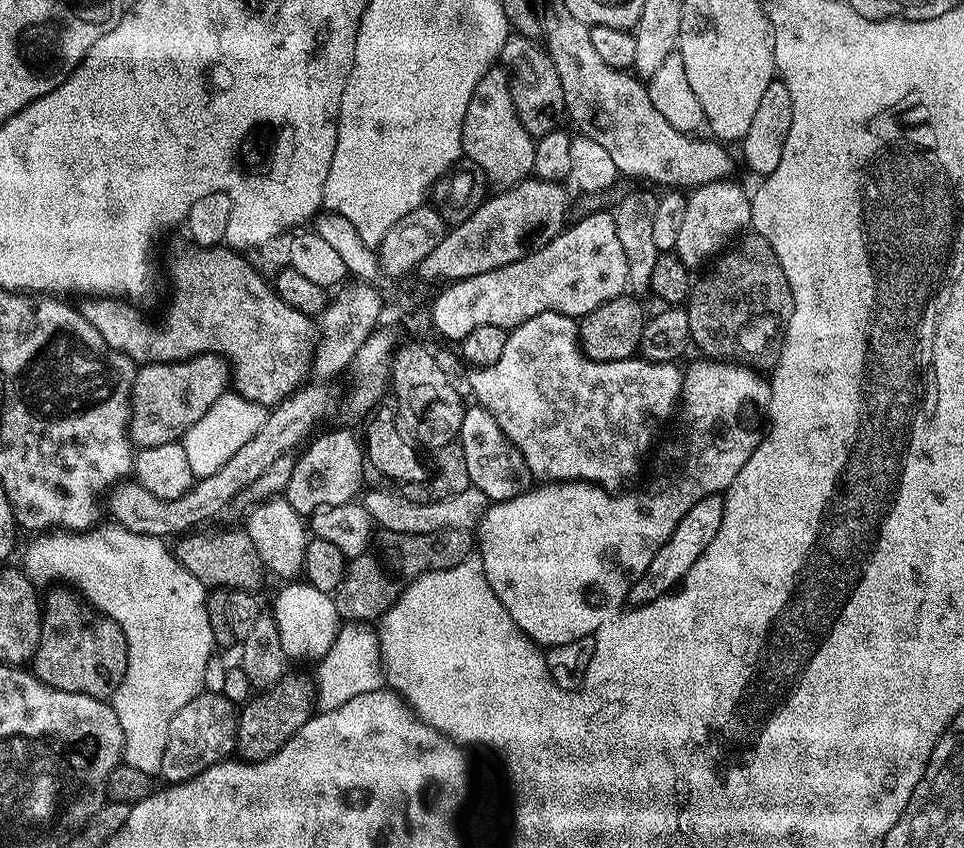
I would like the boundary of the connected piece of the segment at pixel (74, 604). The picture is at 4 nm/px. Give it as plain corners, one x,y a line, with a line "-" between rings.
49,587
47,589
49,592
43,593
42,596
42,634
38,642
38,650
30,661
31,671
43,684
54,690
62,690
70,694
86,694
95,700
107,701
118,690
118,686
122,686
122,678
126,678
128,665
126,634
122,634
118,622
114,622
103,612
96,611
75,588
52,587

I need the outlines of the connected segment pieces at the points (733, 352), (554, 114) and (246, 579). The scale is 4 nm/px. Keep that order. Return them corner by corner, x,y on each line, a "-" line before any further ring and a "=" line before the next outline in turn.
755,234
745,235
739,243
729,247
704,274
697,284
695,281
691,285
686,301
692,344
701,352
699,355
729,365
743,366
749,370
775,368
780,361
780,343
784,330
792,316
792,288
788,285
786,274
770,242
=
510,34
502,46
498,60
508,73
510,90
514,98
514,110
522,118
522,126
534,138
550,134
561,123
565,115
562,82
558,79
558,70
554,70
554,62
543,43
532,41
528,34
=
204,526
181,535
174,544
177,562
186,566
186,570
190,570
190,574
194,574
205,589
256,590
260,584
262,565
247,531
243,527
212,527
216,526

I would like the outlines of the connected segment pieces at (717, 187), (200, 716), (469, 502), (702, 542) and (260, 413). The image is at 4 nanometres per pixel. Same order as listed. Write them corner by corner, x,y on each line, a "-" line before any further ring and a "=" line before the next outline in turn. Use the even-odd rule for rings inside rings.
732,183
707,184
702,188
693,189
688,196
686,215
674,251
676,257
689,270
700,267
703,269
713,257
723,253
752,223
752,201
749,193
744,193
738,185
=
201,691
170,722
170,734
166,738
166,750
162,754
159,775
165,776
168,784
181,784
205,772
207,768
231,757
236,751
237,709
232,709
225,695
=
469,486
460,493
441,495
438,500
428,500
423,504
420,500
411,500
400,492
387,492
384,488
372,488
362,496
362,503
368,511
368,519
373,525
385,532
401,532
402,534
428,534
442,528
462,528
472,530
479,525
490,501
482,490
=
720,494
701,495
697,499
696,501
693,499
689,503
682,522
678,522
678,526
674,526
674,534
670,534
670,538
664,543
662,550
658,550
658,554
654,554
654,562
650,562
650,566
646,566
646,574
642,574
642,578
638,578
638,582
634,582
627,599
629,605
649,604
659,596
668,595
684,579
690,566
694,566
694,562
698,562
698,558
702,558
702,550
706,550
706,546
710,546
710,542
714,542
714,534
718,534
718,526
722,526
724,496
=
235,390
224,392
222,398
218,398
218,402
214,402
214,406
210,406
210,410
206,410
206,414
202,414
202,418
198,418
198,422
194,422
194,426
190,426
182,438
186,462
190,462
193,477
214,474
214,470
230,462
230,457
246,446
246,442
250,442
258,430
262,430
262,422
266,422
268,414
269,409
265,405
247,400

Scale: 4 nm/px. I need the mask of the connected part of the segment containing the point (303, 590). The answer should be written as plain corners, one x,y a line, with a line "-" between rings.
305,580
288,583
276,596
271,610
278,628
283,653
291,661
312,660
318,662
330,650
340,625
335,599
327,592
312,587

